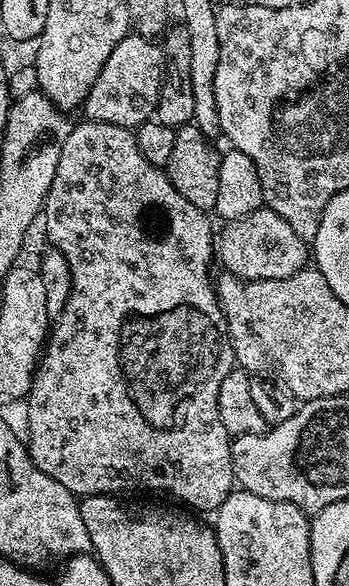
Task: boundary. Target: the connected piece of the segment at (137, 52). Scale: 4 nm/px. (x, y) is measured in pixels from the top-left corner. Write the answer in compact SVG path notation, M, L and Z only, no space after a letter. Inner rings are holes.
M126 42L120 44L105 63L96 88L87 102L88 115L95 120L136 130L150 123L161 103L161 86L167 71L167 57L157 42Z

